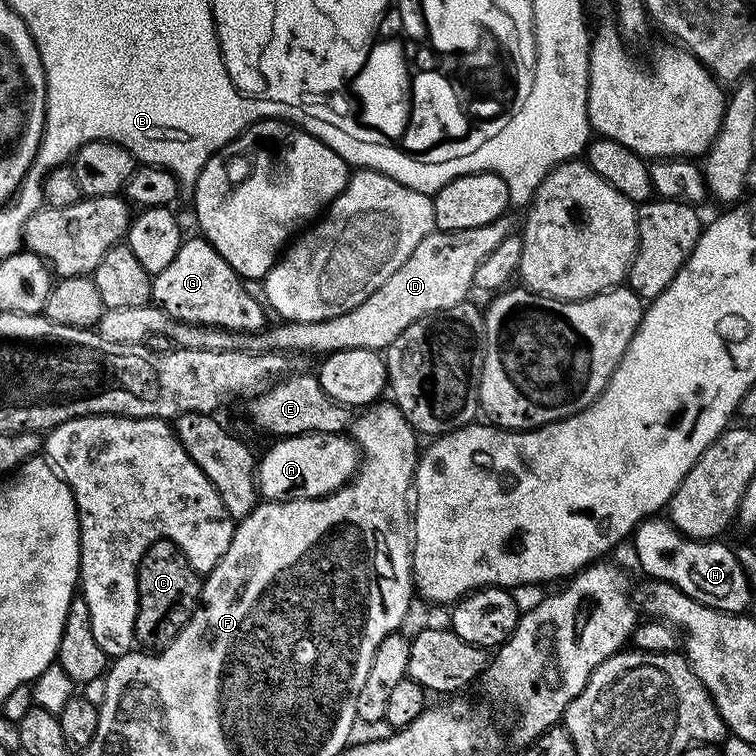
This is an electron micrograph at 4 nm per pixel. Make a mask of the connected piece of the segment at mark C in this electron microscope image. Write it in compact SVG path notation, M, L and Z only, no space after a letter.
M159 540L150 545L138 562L138 614L136 615L136 644L144 650L165 648L190 622L200 607L202 576L186 558L178 545Z

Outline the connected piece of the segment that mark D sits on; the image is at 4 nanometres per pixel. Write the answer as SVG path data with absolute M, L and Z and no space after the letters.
M505 214L486 226L478 226L470 230L450 230L441 232L434 230L418 246L414 246L414 254L366 298L354 310L346 314L338 314L322 322L294 322L286 320L276 325L265 327L259 334L241 334L225 332L223 328L202 328L198 324L184 324L181 320L168 317L157 308L155 303L146 306L129 306L123 310L107 309L98 323L98 331L106 342L119 344L142 344L153 336L167 336L173 345L181 348L201 348L225 352L239 350L242 352L320 352L327 354L351 348L375 348L387 350L418 318L426 318L438 310L446 310L450 306L458 306L469 299L474 288L474 270L482 266L482 258L490 254L507 236L513 235L511 215Z

